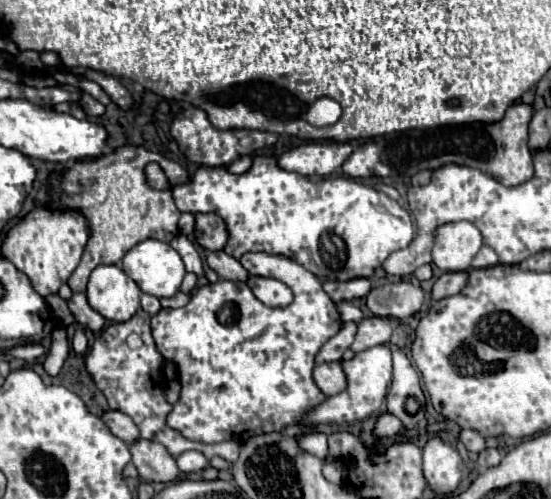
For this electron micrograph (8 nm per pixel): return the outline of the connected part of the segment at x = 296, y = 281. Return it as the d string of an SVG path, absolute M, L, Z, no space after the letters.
M265 252L246 253L240 262L251 275L283 280L295 294L293 304L287 308L269 308L253 296L245 282L219 280L197 288L187 306L161 308L151 316L157 350L165 360L177 364L181 380L181 398L171 410L167 424L185 438L203 444L217 444L223 440L245 442L257 434L279 432L295 424L309 408L321 404L325 396L311 376L315 366L313 358L319 348L341 330L341 316L315 274L289 258Z

